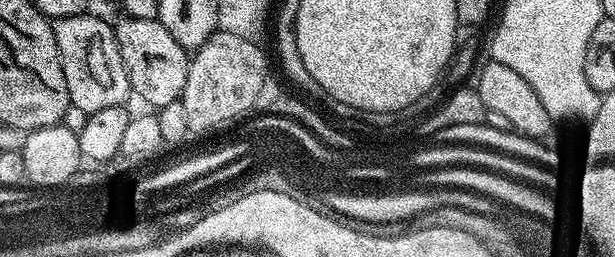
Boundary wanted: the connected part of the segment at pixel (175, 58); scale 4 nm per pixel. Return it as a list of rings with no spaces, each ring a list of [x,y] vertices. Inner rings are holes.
[[[121,17],[120,23],[115,23],[116,43],[118,52],[122,52],[122,64],[126,68],[128,85],[131,93],[136,94],[144,102],[149,102],[152,108],[159,108],[171,102],[181,101],[186,88],[186,76],[188,75],[188,63],[190,54],[182,44],[178,44],[166,28],[156,18],[130,18]]]

